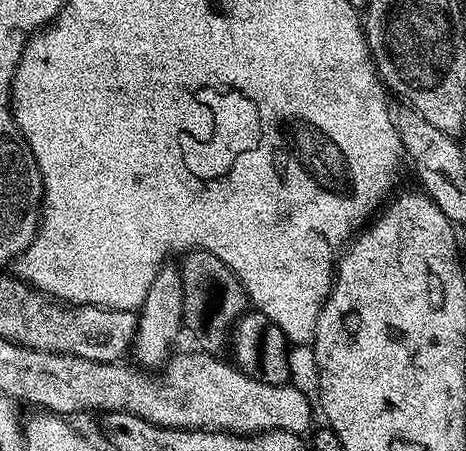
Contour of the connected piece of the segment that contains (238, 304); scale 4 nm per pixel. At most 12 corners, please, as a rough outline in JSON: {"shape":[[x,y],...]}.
{"shape":[[218,255],[179,264],[184,324],[207,352],[226,350],[249,312],[247,291]]}

